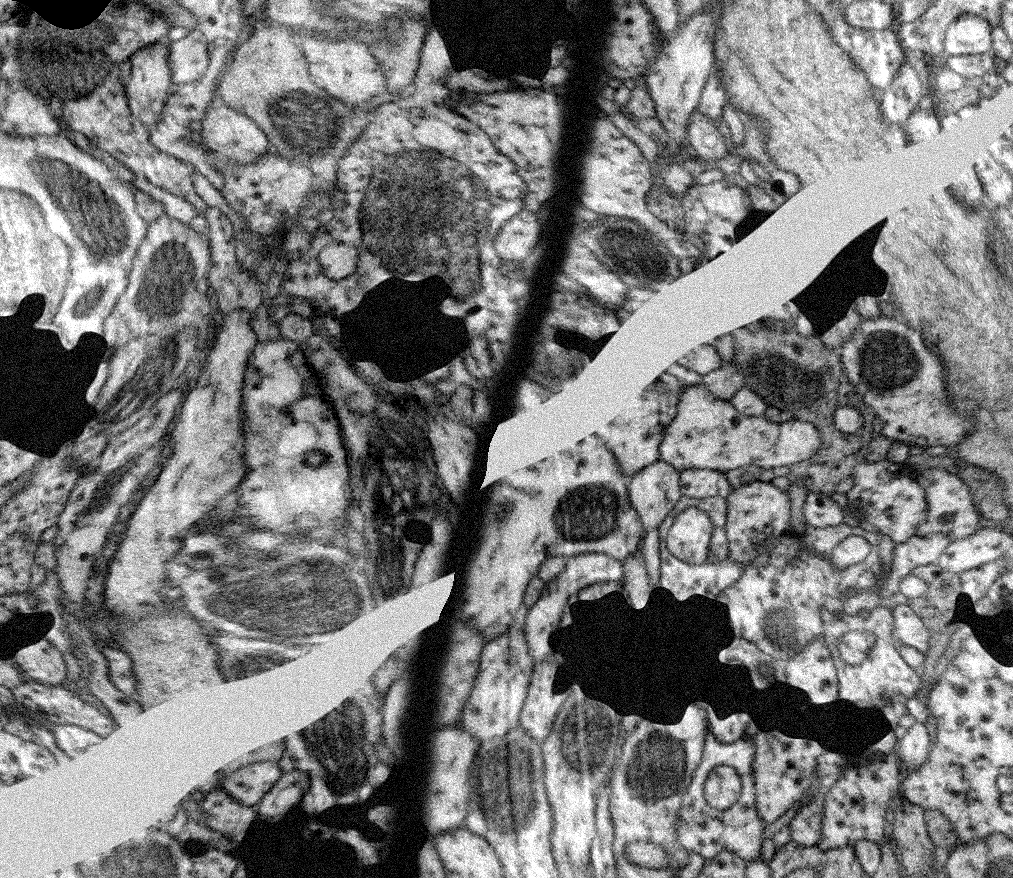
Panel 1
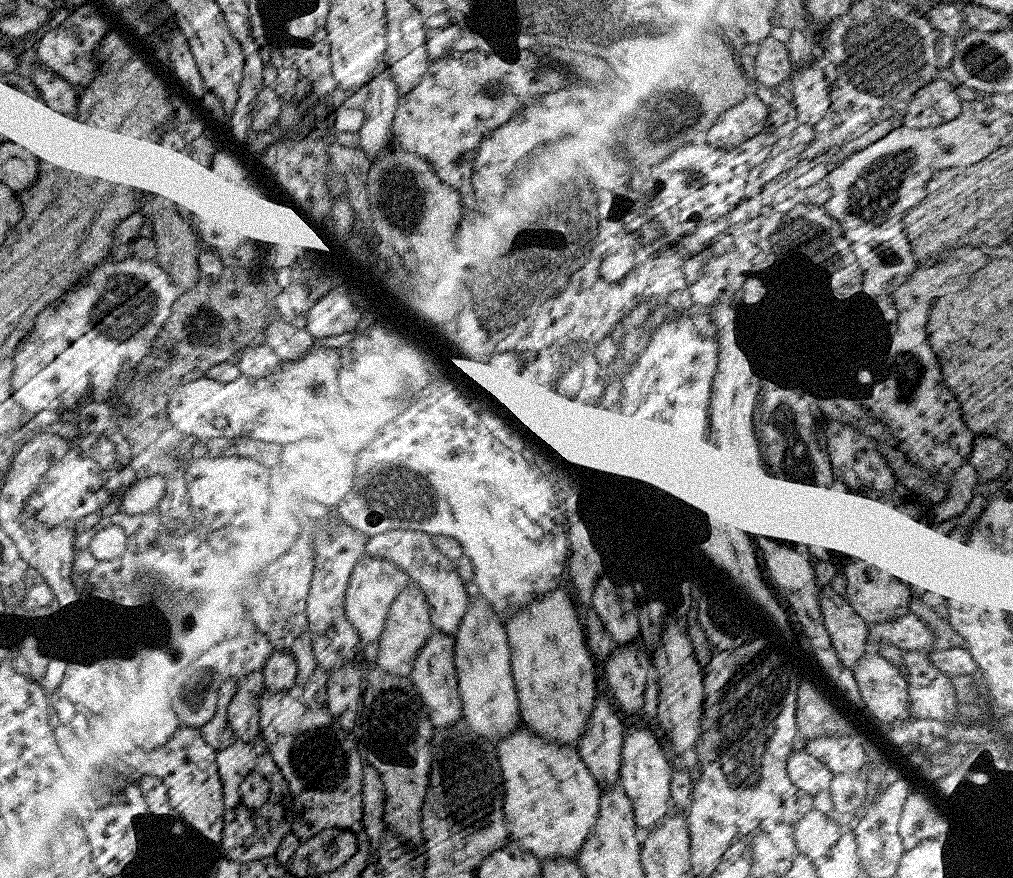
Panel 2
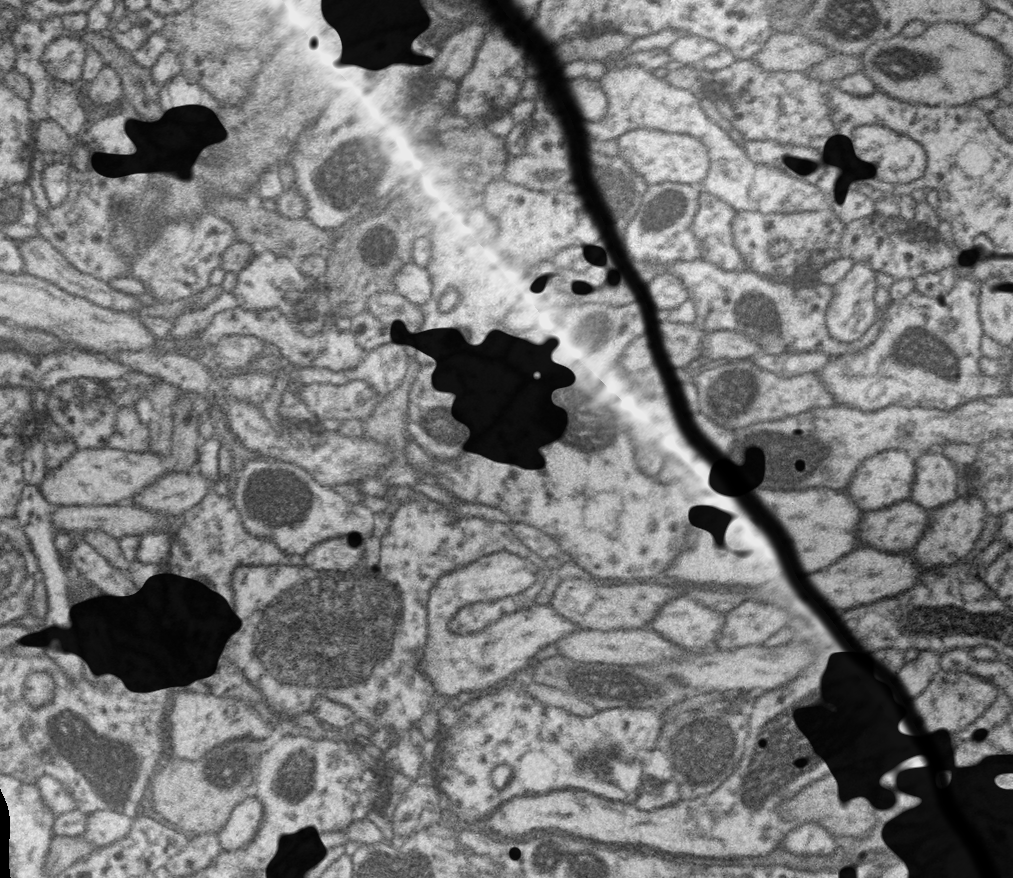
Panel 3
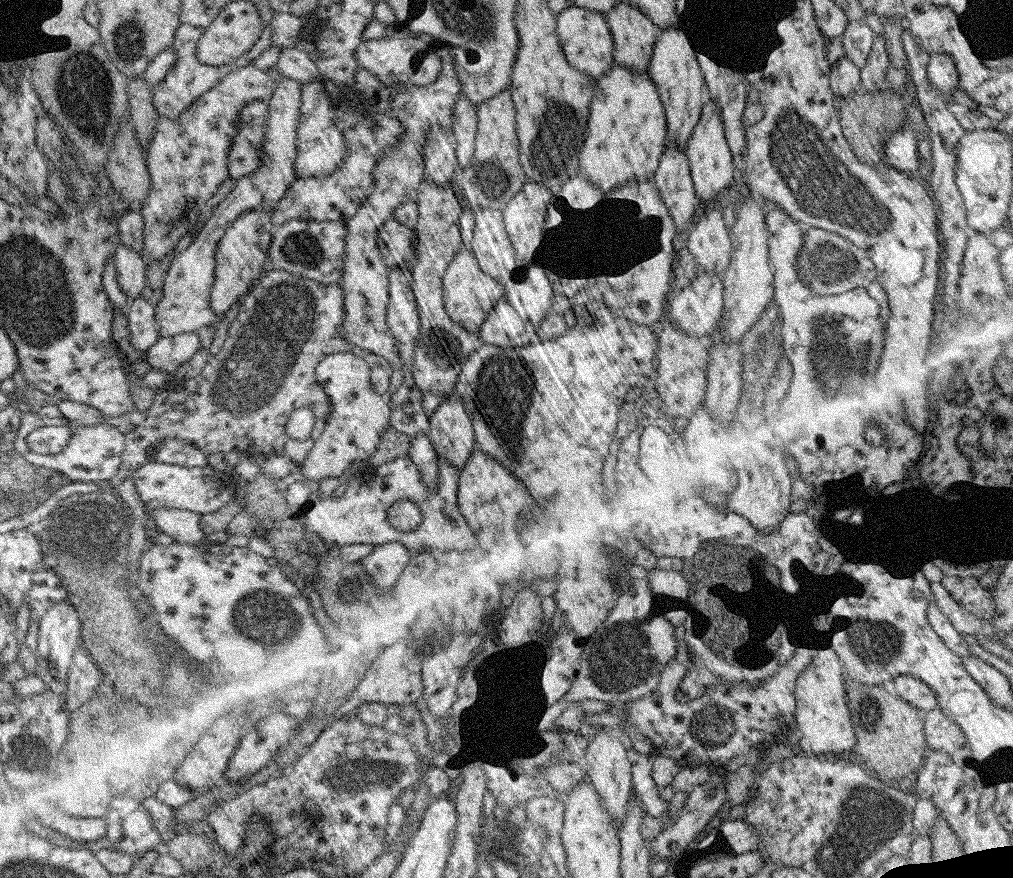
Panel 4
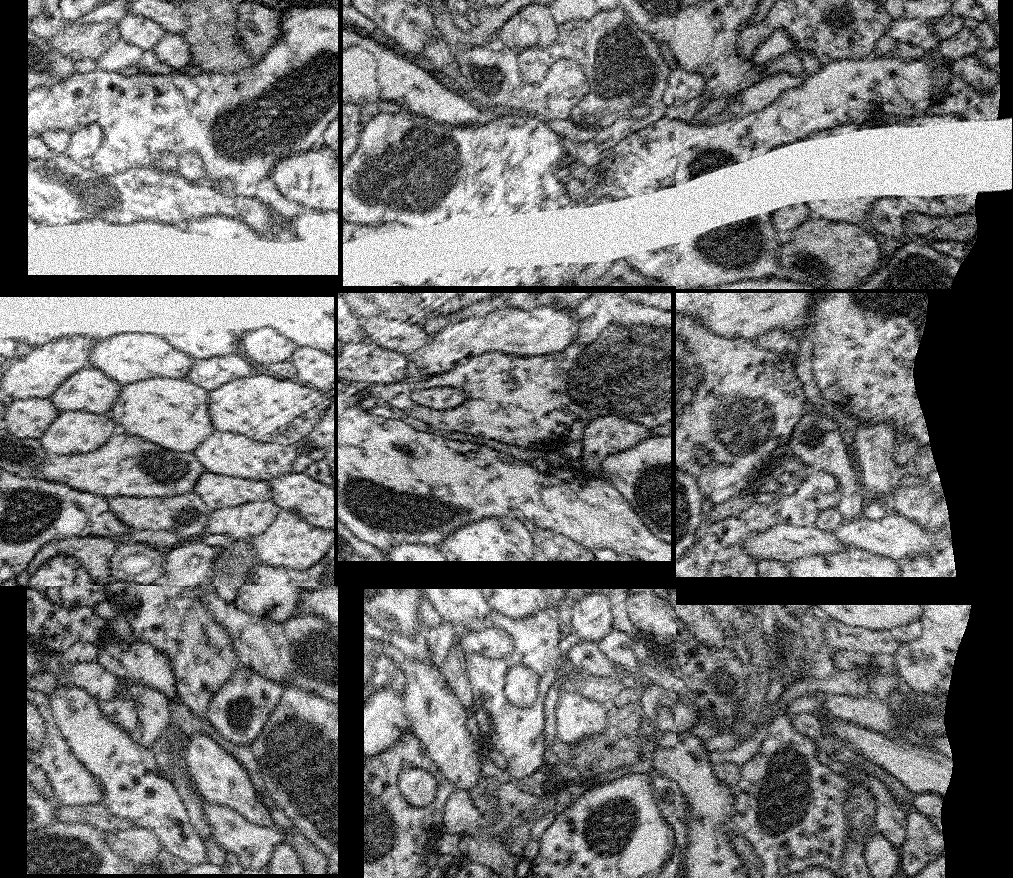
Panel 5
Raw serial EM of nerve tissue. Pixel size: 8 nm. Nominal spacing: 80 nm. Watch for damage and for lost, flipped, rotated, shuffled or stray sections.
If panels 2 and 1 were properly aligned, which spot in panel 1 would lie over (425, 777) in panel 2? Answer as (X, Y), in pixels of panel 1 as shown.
(552, 777)

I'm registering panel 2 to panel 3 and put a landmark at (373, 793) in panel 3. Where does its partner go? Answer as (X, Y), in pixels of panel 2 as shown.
(705, 243)

